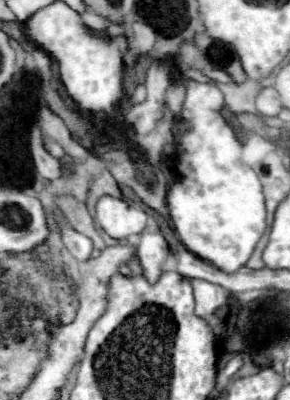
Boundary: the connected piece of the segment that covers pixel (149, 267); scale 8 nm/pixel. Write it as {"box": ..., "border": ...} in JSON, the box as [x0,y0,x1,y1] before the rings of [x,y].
{"box":[136,231,170,285],"border":[[[144,231],[140,235],[140,245],[138,245],[138,253],[136,255],[138,255],[138,263],[142,267],[144,277],[154,285],[162,277],[166,259],[170,255],[168,243],[164,241],[162,233]]]}

